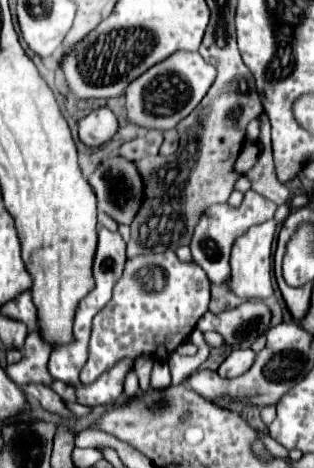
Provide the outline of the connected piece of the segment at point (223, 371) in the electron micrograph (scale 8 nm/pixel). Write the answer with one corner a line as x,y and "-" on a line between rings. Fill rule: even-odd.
235,349
219,365
217,373
221,377
237,377
237,375
245,373
245,369
249,369
249,365
253,365
253,357
255,357
255,353
251,349

